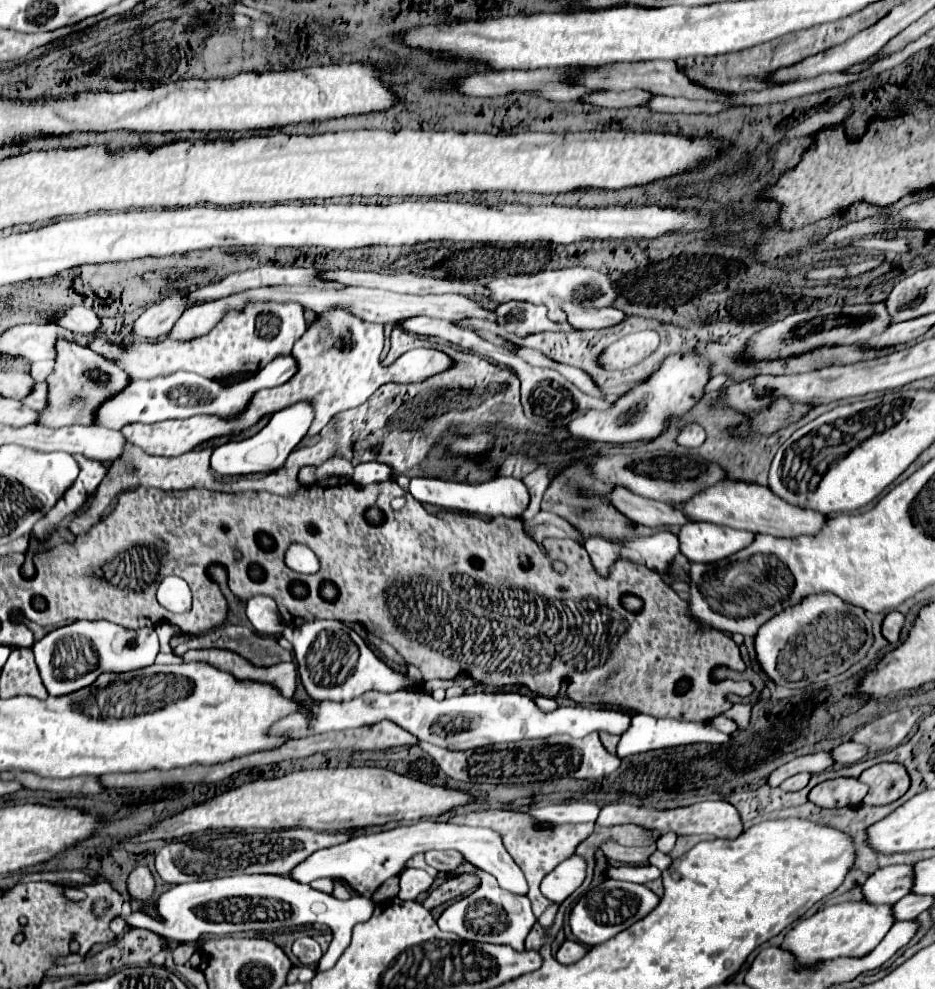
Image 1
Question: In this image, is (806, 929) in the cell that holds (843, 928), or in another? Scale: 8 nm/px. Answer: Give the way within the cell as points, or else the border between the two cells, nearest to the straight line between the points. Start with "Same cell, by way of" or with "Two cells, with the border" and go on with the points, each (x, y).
Same cell, by way of (832, 928)

